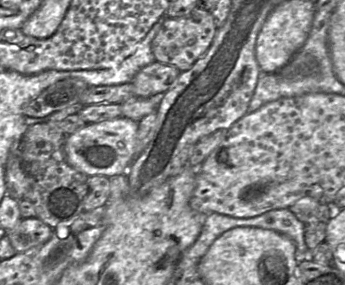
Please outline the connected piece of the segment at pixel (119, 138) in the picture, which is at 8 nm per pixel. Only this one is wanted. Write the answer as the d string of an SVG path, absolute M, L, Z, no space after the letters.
M120 116L85 126L70 135L66 135L64 152L67 162L87 176L104 175L113 178L122 173L136 158L136 136L138 122Z

